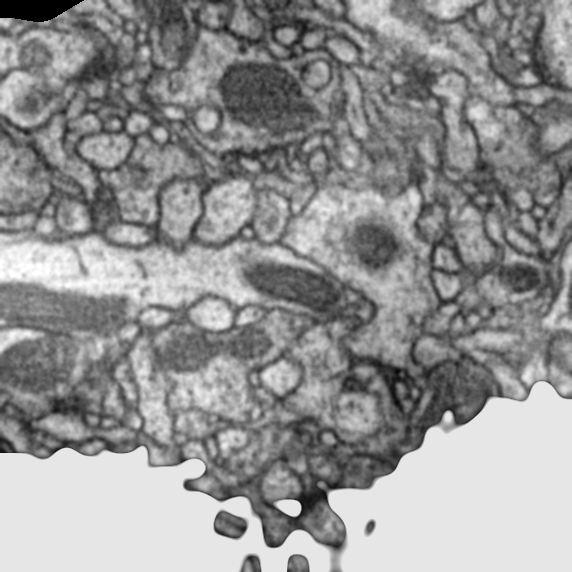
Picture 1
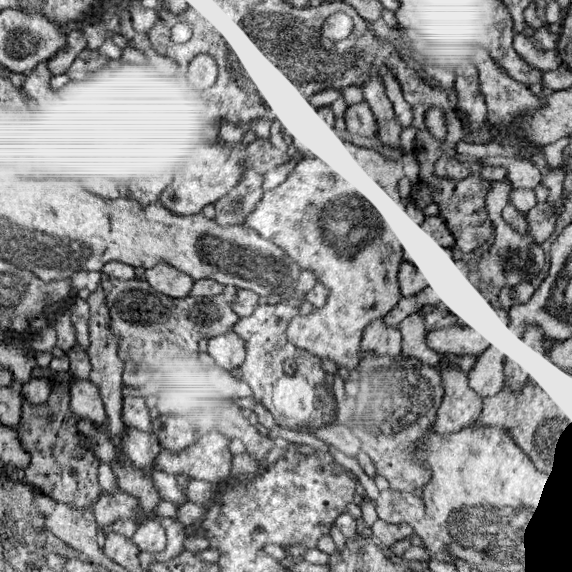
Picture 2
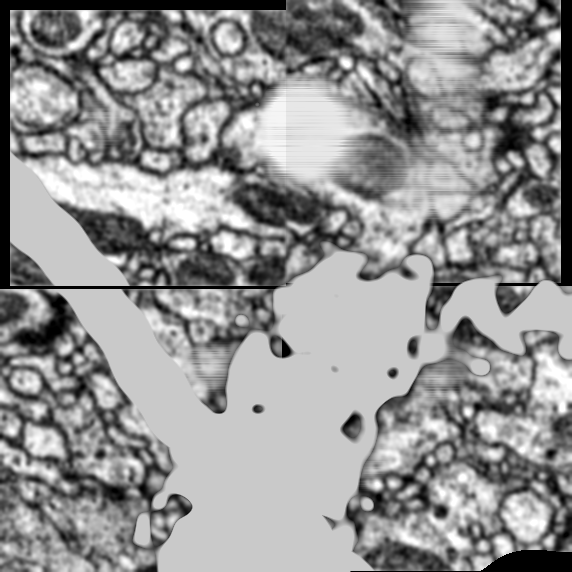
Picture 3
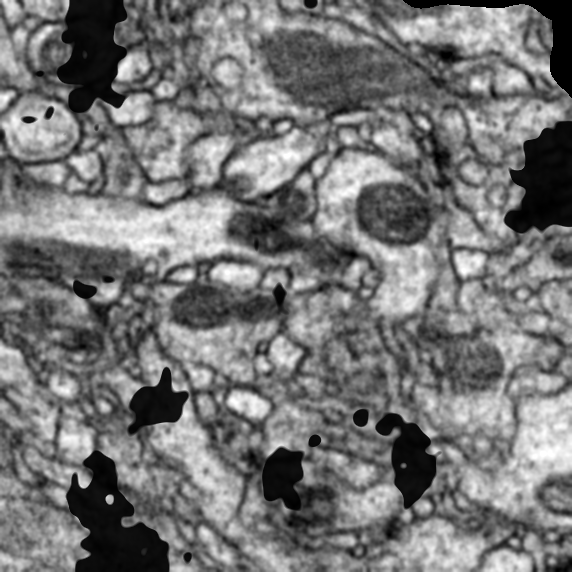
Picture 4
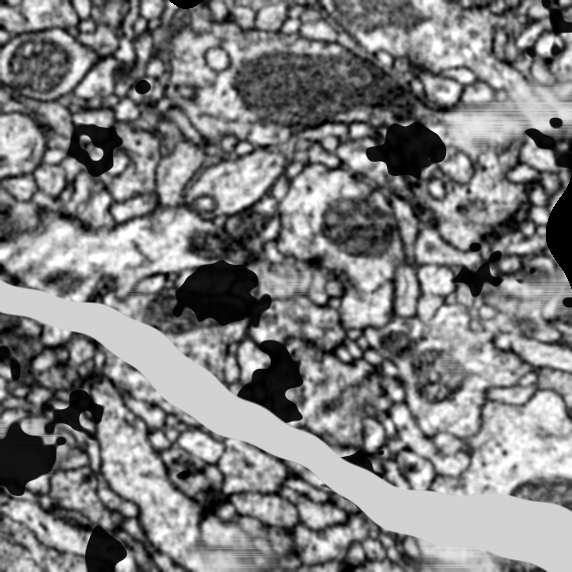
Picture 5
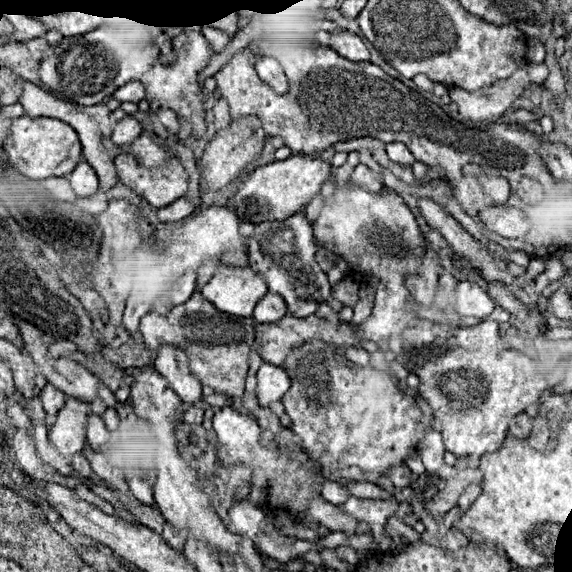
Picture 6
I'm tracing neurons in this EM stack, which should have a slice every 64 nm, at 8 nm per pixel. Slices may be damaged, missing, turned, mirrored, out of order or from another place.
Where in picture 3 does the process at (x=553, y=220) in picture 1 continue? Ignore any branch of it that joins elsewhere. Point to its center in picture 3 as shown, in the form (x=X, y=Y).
(x=540, y=162)

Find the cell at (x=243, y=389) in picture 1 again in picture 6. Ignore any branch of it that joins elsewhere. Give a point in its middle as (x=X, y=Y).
(x=218, y=346)

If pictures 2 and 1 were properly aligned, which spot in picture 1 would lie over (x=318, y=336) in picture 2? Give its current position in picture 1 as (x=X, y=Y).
(x=371, y=345)

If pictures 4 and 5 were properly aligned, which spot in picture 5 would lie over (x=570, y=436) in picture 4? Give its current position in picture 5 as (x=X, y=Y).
(x=538, y=443)

